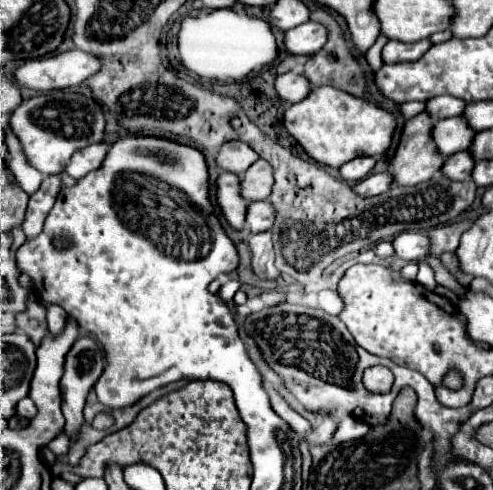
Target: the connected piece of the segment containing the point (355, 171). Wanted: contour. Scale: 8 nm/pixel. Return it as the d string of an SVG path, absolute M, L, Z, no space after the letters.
M355 157L347 161L345 165L341 165L339 177L343 181L361 181L369 175L373 165L375 165L375 157Z

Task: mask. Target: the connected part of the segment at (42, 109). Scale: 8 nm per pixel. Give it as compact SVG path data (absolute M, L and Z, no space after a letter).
M53 91L49 95L31 97L23 101L21 107L15 107L9 117L9 125L13 127L29 165L43 175L57 175L65 169L75 151L103 139L105 117L99 103L91 97L71 91Z

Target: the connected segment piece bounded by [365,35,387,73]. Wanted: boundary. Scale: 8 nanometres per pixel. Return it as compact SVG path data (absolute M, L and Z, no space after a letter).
M381 35L377 41L375 41L375 45L367 51L367 65L369 65L369 71L371 73L375 73L381 65L383 65L383 61L381 61L381 47L387 43L387 39Z

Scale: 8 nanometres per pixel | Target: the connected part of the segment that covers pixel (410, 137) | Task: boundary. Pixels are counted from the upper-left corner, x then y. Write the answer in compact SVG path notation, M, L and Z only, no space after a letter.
M421 113L405 123L399 145L387 167L393 177L393 185L413 187L429 181L435 171L441 169L443 159L437 155L433 139L429 139L431 127L433 119L427 113Z

